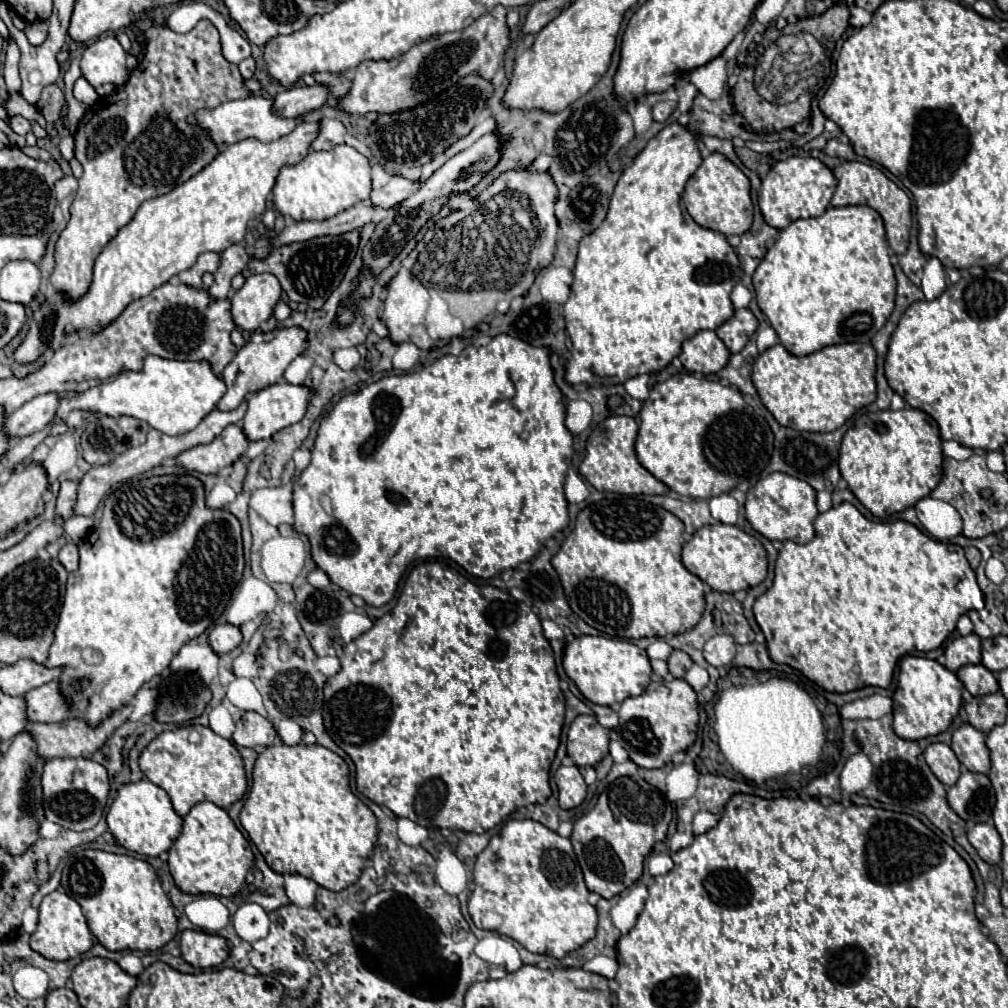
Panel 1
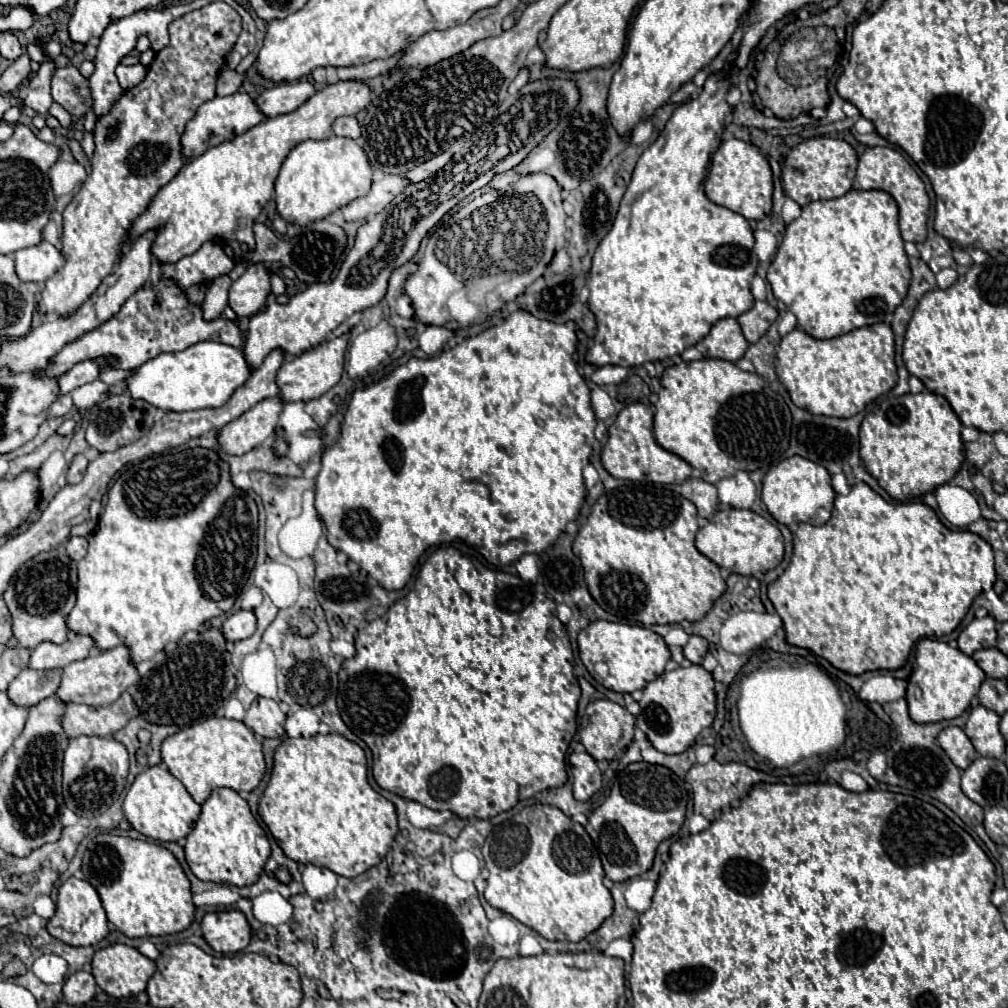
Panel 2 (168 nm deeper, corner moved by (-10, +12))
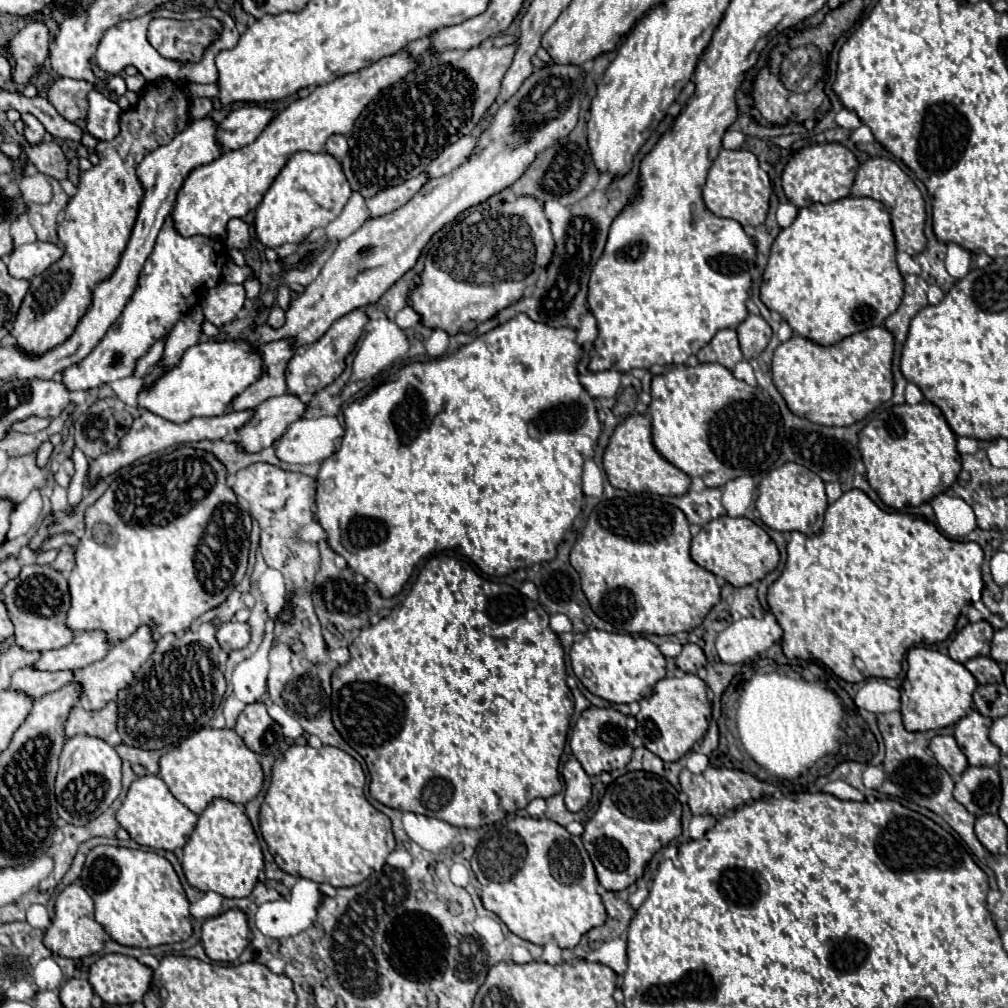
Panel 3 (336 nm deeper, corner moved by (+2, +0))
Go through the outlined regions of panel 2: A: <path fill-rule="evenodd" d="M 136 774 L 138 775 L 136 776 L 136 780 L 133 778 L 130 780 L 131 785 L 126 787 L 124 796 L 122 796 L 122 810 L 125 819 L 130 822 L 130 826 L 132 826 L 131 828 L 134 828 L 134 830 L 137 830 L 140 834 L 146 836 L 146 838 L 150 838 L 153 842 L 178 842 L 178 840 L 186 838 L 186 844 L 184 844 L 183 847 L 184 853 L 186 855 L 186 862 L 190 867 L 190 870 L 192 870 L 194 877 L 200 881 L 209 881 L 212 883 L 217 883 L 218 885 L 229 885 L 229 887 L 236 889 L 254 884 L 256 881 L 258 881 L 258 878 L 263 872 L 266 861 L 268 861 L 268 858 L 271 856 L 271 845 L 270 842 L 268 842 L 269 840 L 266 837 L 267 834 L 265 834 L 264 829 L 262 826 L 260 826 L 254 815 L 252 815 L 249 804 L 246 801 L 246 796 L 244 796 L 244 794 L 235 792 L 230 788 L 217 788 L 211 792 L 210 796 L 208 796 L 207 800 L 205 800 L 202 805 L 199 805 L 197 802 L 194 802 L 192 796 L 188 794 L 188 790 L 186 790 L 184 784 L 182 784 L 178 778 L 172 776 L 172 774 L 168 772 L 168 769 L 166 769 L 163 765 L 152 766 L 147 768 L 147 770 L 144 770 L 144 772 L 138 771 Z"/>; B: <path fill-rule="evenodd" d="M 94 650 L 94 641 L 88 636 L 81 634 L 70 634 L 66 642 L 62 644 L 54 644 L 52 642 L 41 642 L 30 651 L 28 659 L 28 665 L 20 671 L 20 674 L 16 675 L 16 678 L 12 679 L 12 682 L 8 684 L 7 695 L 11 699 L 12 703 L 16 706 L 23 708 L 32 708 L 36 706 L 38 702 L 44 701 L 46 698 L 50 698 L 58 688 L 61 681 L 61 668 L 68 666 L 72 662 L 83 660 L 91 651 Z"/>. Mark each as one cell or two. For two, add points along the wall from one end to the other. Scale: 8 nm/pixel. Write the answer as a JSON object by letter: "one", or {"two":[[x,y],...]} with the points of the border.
{"A":{"two":[[201,805],[197,819],[186,838]]},"B":{"two":[[27,667],[30,669],[60,669]]}}

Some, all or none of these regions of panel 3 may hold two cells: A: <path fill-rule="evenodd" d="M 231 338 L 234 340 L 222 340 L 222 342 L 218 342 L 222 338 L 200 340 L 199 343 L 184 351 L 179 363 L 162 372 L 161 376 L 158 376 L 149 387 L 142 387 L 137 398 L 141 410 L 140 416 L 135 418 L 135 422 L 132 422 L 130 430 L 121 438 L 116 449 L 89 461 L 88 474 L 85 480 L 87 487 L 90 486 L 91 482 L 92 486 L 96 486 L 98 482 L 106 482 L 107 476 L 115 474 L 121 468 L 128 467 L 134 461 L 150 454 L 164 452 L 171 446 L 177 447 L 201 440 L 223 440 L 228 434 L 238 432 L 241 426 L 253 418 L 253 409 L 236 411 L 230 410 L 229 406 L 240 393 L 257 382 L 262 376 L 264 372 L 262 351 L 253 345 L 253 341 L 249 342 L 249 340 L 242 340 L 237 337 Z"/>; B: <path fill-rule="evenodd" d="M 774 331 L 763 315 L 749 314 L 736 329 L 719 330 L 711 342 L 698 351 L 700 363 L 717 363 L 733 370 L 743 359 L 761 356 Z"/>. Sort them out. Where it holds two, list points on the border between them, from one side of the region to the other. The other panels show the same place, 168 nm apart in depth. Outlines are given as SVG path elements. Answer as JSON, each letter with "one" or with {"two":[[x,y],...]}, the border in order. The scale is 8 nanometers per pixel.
{"A":{"two":[[141,410],[147,409],[176,423],[195,416],[217,416],[230,410]]},"B":{"two":[[736,329],[739,347],[744,358]]}}

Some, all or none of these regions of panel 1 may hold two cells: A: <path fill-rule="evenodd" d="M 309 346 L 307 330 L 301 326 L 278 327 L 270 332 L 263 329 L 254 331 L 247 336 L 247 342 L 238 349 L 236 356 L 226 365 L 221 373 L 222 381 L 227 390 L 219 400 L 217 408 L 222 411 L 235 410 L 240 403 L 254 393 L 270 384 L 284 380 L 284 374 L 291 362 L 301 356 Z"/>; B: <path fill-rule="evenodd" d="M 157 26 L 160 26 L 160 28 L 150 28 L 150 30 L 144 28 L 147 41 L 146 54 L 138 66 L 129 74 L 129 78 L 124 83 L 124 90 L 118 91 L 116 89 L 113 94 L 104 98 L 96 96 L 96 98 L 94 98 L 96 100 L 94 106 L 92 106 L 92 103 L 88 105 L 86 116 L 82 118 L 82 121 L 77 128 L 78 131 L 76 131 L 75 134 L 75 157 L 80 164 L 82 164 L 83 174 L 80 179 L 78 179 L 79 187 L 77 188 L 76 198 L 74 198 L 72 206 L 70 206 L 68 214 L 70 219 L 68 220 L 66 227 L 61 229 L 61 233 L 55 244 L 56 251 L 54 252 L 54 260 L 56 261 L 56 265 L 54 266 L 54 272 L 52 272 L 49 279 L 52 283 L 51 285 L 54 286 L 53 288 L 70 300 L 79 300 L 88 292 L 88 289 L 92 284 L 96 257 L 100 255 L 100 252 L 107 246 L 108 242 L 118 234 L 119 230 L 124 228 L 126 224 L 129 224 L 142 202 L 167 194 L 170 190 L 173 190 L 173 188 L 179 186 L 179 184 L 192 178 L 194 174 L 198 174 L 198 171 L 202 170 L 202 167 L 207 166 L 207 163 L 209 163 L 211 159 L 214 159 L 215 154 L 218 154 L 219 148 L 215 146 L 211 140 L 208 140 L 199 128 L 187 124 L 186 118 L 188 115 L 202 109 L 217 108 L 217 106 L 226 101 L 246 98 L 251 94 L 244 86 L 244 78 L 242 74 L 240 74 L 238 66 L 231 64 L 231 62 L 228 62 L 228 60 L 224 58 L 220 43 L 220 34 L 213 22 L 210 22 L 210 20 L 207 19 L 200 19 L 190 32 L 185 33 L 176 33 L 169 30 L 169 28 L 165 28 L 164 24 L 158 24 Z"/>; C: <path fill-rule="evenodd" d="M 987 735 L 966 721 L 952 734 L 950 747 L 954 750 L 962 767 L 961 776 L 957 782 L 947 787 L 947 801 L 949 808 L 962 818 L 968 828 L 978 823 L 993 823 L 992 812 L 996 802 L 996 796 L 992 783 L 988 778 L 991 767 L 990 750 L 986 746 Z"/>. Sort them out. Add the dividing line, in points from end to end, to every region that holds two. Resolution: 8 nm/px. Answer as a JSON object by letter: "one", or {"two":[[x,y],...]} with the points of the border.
{"A":"one","B":"one","C":{"two":[[962,768],[964,767],[970,771],[987,775]]}}

